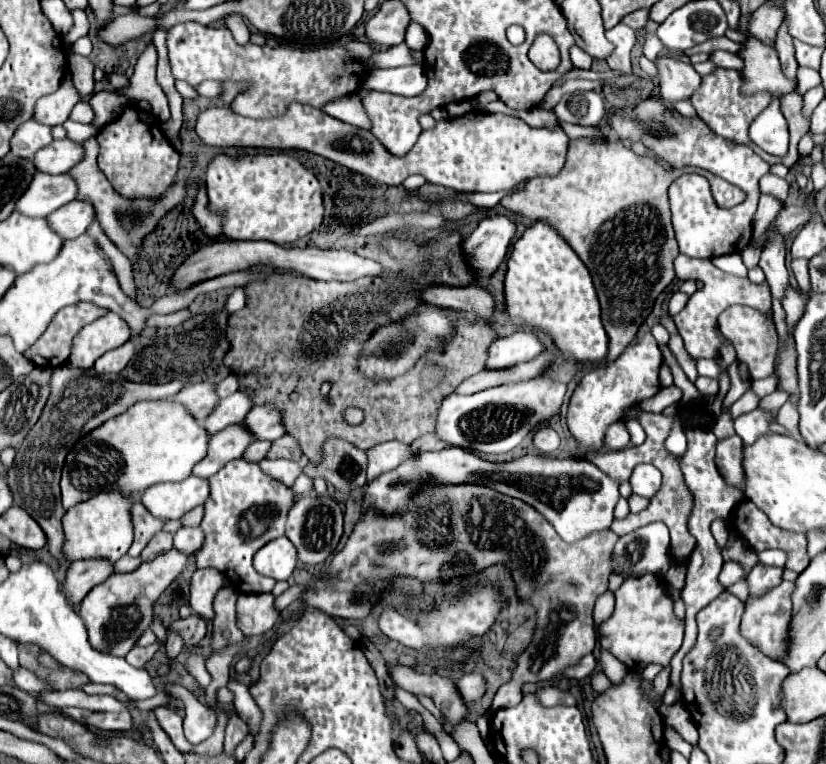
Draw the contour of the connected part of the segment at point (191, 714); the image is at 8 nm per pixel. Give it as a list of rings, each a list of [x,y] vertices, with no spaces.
[[[170,682],[166,684],[166,692],[176,696],[176,698],[182,698],[184,704],[186,704],[186,716],[184,716],[184,736],[188,738],[188,742],[192,744],[200,744],[204,742],[206,738],[212,736],[214,728],[216,728],[216,712],[198,702],[194,694],[190,694],[186,688],[182,688],[180,684],[176,682]]]

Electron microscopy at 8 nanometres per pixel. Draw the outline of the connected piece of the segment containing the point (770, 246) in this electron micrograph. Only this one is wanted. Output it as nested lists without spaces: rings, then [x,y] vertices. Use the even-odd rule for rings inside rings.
[[[776,234],[770,236],[768,244],[764,246],[762,250],[762,256],[760,256],[760,268],[764,270],[766,274],[766,282],[770,284],[770,292],[772,292],[772,298],[782,302],[784,296],[786,296],[786,288],[788,288],[788,270],[784,266],[784,240]]]

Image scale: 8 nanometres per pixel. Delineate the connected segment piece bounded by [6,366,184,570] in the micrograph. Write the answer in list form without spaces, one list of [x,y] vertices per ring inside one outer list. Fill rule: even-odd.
[[[58,366],[50,378],[50,396],[42,410],[42,416],[34,424],[34,428],[24,438],[22,446],[14,464],[10,466],[6,480],[14,496],[14,504],[22,506],[46,532],[48,550],[66,570],[70,560],[64,556],[62,548],[66,542],[62,530],[62,516],[64,508],[60,502],[60,470],[64,464],[66,454],[80,440],[84,434],[94,430],[96,426],[104,424],[106,420],[122,414],[132,404],[140,400],[166,400],[176,396],[184,388],[184,382],[170,380],[166,384],[148,384],[148,382],[132,382],[122,378],[120,374],[98,374],[94,368],[72,368],[72,366]]]

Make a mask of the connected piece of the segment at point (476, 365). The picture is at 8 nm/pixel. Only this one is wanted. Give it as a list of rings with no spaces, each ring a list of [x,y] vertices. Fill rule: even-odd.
[[[452,232],[436,242],[386,236],[358,246],[354,252],[382,264],[384,272],[354,282],[320,282],[306,276],[272,274],[264,282],[248,284],[246,306],[228,318],[226,338],[230,350],[224,356],[224,364],[240,370],[236,372],[242,378],[240,390],[246,390],[254,404],[270,402],[282,410],[288,434],[300,442],[302,452],[312,462],[320,460],[320,446],[328,436],[348,438],[354,446],[368,450],[388,440],[414,442],[418,436],[434,432],[442,400],[454,394],[466,378],[486,368],[486,350],[498,338],[498,332],[488,322],[458,318],[450,340],[454,344],[444,344],[442,352],[428,350],[426,354],[426,362],[436,360],[452,370],[442,392],[418,392],[418,370],[422,366],[414,366],[394,380],[366,380],[358,368],[358,360],[362,344],[366,344],[374,330],[418,312],[424,302],[420,294],[428,286],[446,284],[464,288],[480,282],[476,270],[464,258],[460,232]],[[324,382],[332,384],[332,406],[320,402],[320,386]],[[294,390],[298,398],[292,402],[290,394]],[[348,406],[364,410],[366,418],[360,426],[344,422],[342,412]]]

